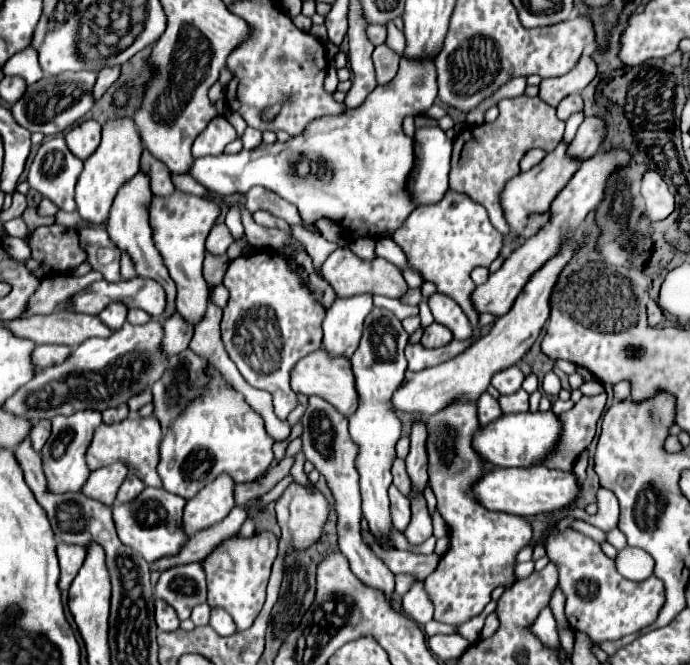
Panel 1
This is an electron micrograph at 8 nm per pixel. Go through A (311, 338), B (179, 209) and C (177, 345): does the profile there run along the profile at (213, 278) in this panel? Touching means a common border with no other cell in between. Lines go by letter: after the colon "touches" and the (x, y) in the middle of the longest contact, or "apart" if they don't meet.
A: touches (225, 272)
B: touches (202, 269)
C: apart

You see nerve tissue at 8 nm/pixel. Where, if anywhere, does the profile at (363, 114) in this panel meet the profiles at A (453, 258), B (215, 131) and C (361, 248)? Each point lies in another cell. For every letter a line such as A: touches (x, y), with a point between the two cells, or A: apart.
A: touches (402, 222)
B: touches (208, 155)
C: touches (363, 236)

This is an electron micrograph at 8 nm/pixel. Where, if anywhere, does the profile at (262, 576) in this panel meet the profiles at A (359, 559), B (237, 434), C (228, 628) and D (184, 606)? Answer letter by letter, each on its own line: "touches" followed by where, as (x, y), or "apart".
A: apart
B: apart
C: touches (228, 613)
D: touches (206, 580)

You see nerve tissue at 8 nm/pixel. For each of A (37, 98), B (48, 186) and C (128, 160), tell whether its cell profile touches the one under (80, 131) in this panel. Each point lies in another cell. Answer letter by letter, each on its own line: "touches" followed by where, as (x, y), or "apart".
A: touches (73, 124)
B: touches (70, 150)
C: touches (97, 145)

